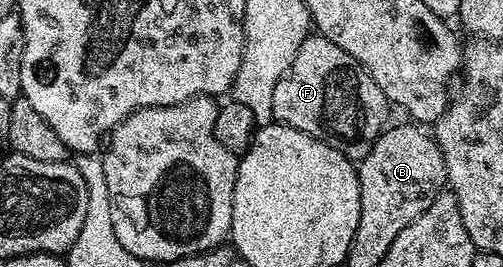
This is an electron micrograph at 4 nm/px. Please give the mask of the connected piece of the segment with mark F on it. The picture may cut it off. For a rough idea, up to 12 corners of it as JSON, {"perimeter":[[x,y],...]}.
{"perimeter":[[299,46],[271,98],[276,123],[359,162],[389,100],[347,50]]}

